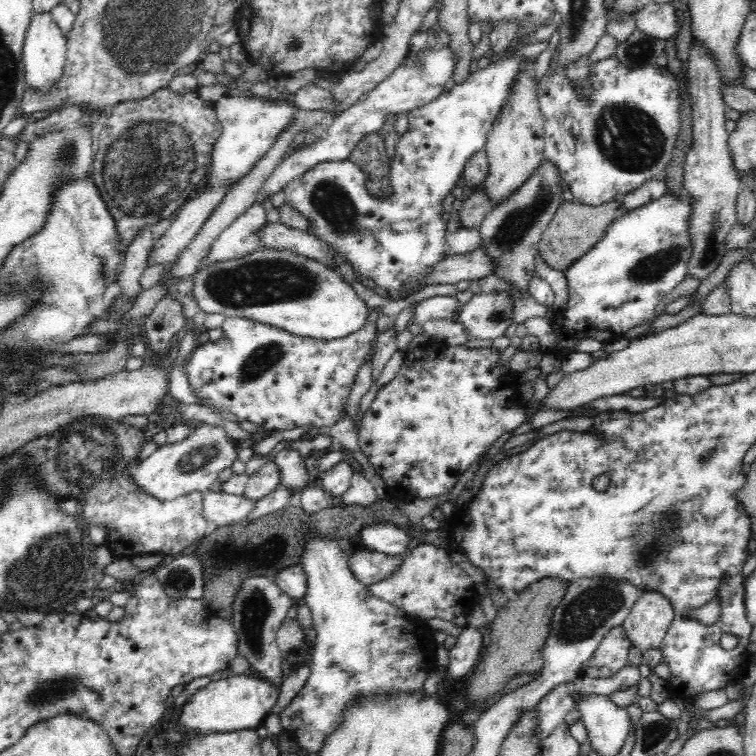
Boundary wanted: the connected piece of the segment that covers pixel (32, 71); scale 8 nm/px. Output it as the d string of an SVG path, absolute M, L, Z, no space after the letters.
M50 11L33 12L26 28L22 48L22 62L25 68L25 81L34 92L50 92L56 86L58 76L66 66L66 37L54 22Z

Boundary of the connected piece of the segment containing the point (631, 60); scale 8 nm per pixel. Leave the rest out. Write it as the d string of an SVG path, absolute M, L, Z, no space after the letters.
M636 29L624 41L619 42L615 57L630 70L656 64L656 58L663 54L665 40L656 39Z

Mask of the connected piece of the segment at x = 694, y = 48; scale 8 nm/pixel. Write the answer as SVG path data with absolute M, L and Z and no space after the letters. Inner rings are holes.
M693 41L687 60L689 94L693 107L693 142L683 170L684 192L690 195L692 214L688 220L692 256L688 260L687 275L704 280L712 274L728 250L725 238L736 223L735 202L743 187L732 164L728 148L729 133L724 127L724 112L728 109L722 97L722 79L718 71L718 61L708 53L708 49Z

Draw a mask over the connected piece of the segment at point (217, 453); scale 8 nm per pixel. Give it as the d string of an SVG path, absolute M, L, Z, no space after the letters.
M200 423L186 440L176 444L166 443L139 462L136 470L132 472L132 481L142 491L150 493L160 501L174 501L193 491L204 494L218 485L218 474L237 459L238 447L238 442L232 440L222 427Z

